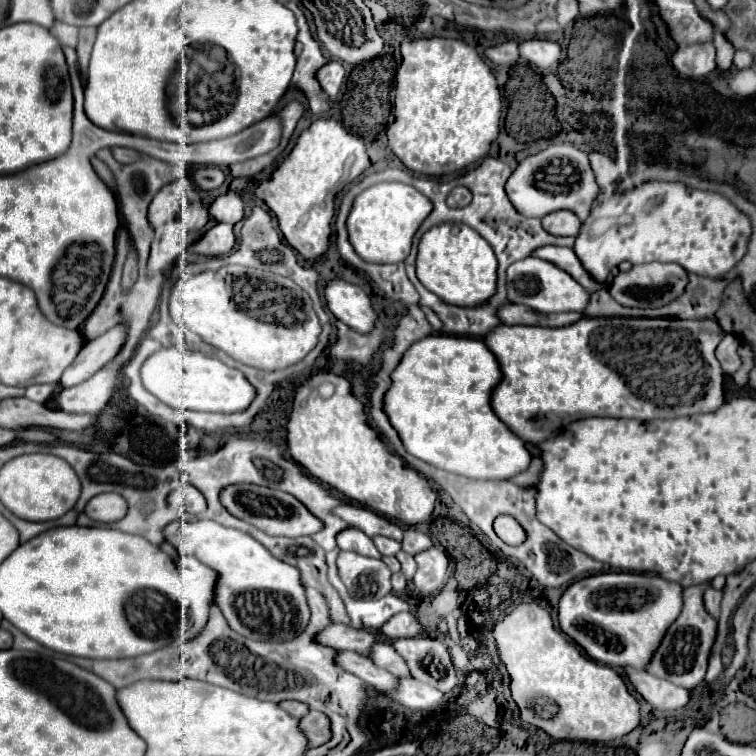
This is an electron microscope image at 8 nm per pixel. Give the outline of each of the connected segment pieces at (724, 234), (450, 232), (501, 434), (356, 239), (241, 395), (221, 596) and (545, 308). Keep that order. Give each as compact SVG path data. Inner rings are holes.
M646 182L642 186L636 186L624 194L616 194L610 200L602 202L590 212L590 218L582 224L582 230L576 238L574 252L580 258L582 266L592 272L592 278L600 284L606 284L608 274L614 266L618 266L624 260L634 260L634 264L646 264L646 262L676 262L684 270L700 274L700 276L722 276L732 266L740 262L740 258L746 254L750 238L750 220L746 214L742 214L736 206L732 206L724 196L716 192L702 192L702 190L690 190L680 182ZM630 216L630 224L626 226L610 226L598 234L592 234L592 224L608 224L608 218L620 218Z
M446 222L422 234L416 256L416 274L420 282L448 304L478 306L496 290L498 262L490 244L466 224Z
M430 334L428 338L414 342L414 346L404 352L402 362L398 362L396 370L392 372L392 386L384 396L384 412L388 414L388 420L398 432L404 448L412 456L466 478L506 480L528 468L530 452L490 408L490 392L500 378L500 366L482 340Z
M378 182L354 198L354 206L346 220L348 238L356 254L360 254L360 258L366 262L404 262L404 258L410 254L412 236L422 220L430 214L430 210L432 202L424 198L424 194L420 194L416 188L402 182Z
M184 344L160 348L150 354L140 368L140 378L148 392L176 410L240 412L250 406L256 394L240 370L222 364L218 358L190 350Z
M174 520L164 528L164 538L174 544L182 556L194 556L216 570L214 604L238 634L252 640L288 640L306 628L310 610L300 572L286 562L276 560L252 536L226 528L214 520Z
M528 256L520 262L508 266L506 272L506 292L508 300L514 304L524 304L536 312L582 312L588 304L588 292L564 270L554 266L552 262Z

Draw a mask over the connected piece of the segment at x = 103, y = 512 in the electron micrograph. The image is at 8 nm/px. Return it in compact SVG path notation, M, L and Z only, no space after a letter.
M98 494L88 502L84 514L96 522L110 524L122 520L126 516L126 510L128 506L124 498L120 498L120 494Z

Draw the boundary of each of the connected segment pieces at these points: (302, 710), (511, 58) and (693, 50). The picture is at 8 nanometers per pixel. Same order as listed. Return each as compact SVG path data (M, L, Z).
M286 700L286 702L282 702L280 708L286 710L288 714L292 714L292 716L298 718L298 720L308 712L308 706L306 706L306 704L300 704L300 702L294 702L294 700Z
M508 40L508 42L502 42L502 44L496 44L496 46L490 46L484 50L486 58L492 62L492 64L502 64L502 66L514 66L518 60L520 60L520 54L518 54L518 44L514 40Z
M712 42L682 44L672 56L674 68L684 76L706 76L716 68L716 48Z

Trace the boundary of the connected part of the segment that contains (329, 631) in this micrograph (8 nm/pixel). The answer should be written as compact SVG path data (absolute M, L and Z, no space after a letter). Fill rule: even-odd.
M330 624L316 634L316 642L334 650L354 650L362 656L368 656L372 644L376 642L376 636L366 630L350 628L346 624Z

